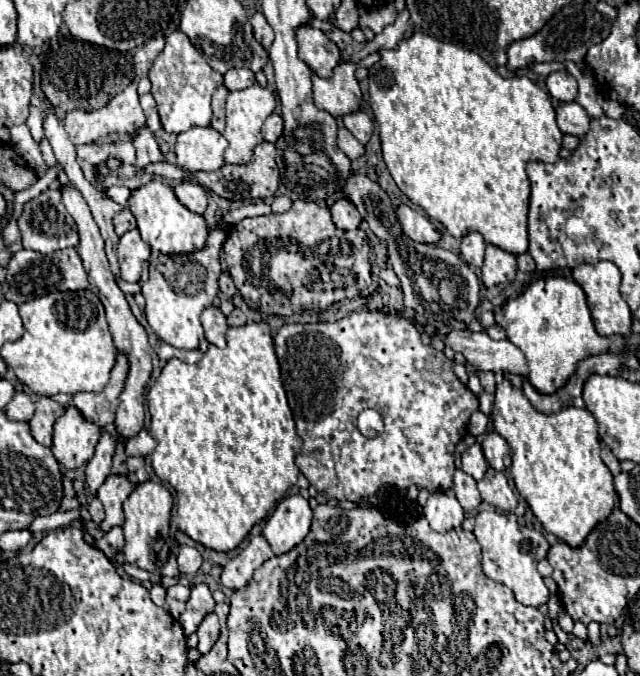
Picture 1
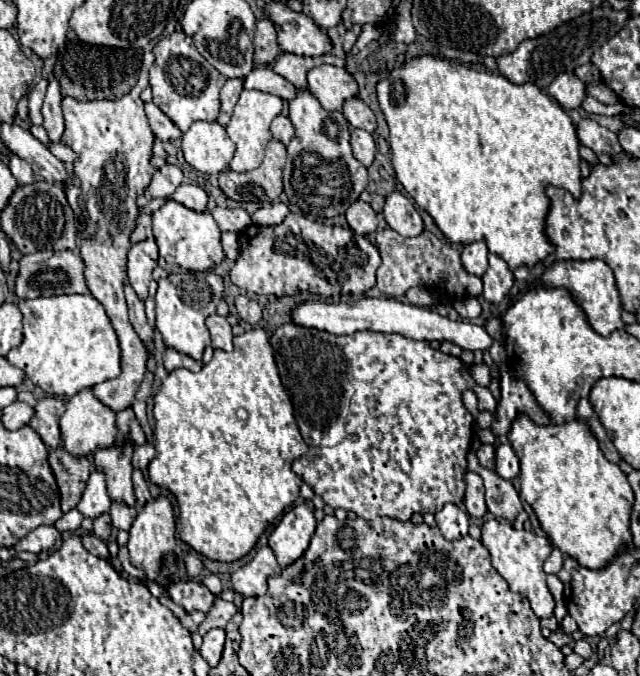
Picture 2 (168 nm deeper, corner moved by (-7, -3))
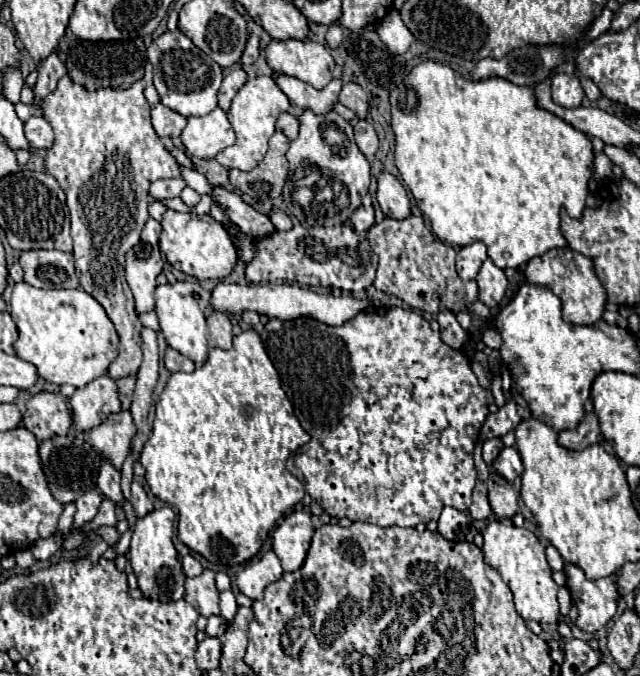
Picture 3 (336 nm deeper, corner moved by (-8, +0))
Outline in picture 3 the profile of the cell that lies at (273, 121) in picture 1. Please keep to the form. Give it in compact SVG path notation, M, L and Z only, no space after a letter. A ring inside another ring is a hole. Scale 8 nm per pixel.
M280 113L276 127L278 127L290 141L298 135L298 119L292 117L290 113Z

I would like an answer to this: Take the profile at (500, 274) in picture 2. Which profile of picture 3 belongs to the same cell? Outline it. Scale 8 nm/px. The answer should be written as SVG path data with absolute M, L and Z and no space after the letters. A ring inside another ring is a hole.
M486 259L476 281L480 287L480 301L484 305L488 305L490 309L496 309L508 287L508 279L506 279L504 271L498 269L490 259Z

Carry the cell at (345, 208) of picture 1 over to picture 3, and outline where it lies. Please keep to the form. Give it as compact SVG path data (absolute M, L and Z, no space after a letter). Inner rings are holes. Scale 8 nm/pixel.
M360 205L360 207L352 213L350 221L352 221L352 227L354 227L358 233L366 233L366 231L374 225L374 209L372 209L372 205Z

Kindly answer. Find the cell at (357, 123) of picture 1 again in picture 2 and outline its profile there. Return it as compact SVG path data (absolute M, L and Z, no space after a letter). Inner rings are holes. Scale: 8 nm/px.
M357 96L349 98L343 104L343 116L349 120L349 124L353 128L363 128L367 132L375 132L375 128L377 128L373 110L361 98L357 98Z

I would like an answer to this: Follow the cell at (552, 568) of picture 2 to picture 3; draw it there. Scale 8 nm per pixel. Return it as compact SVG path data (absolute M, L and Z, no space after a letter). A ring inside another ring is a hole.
M552 545L546 547L546 559L548 559L548 565L552 567L552 571L560 571L560 569L564 567L564 559L562 559L562 555L560 555Z

